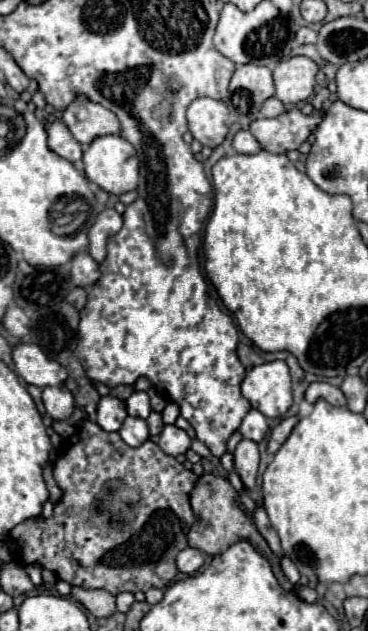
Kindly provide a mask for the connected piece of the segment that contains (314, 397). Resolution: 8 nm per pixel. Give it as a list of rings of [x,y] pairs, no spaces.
[[[310,383],[308,391],[306,391],[306,401],[316,403],[318,399],[324,399],[336,407],[346,407],[344,393],[340,391],[340,387],[334,387],[330,383]]]

